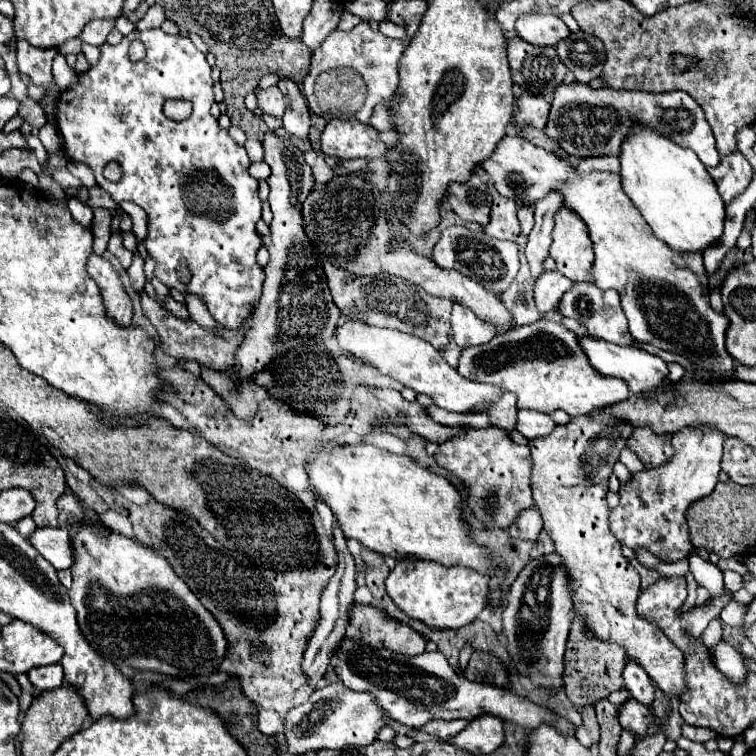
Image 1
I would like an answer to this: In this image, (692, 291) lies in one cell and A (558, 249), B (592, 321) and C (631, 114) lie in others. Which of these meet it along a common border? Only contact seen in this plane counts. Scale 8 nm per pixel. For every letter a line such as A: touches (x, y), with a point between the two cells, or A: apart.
A: touches (587, 235)
B: touches (620, 304)
C: touches (568, 156)

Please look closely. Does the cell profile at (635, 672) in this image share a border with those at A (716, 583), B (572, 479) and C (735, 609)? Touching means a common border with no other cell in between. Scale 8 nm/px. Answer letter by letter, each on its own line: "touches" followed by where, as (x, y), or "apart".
A: apart
B: touches (643, 669)
C: apart

